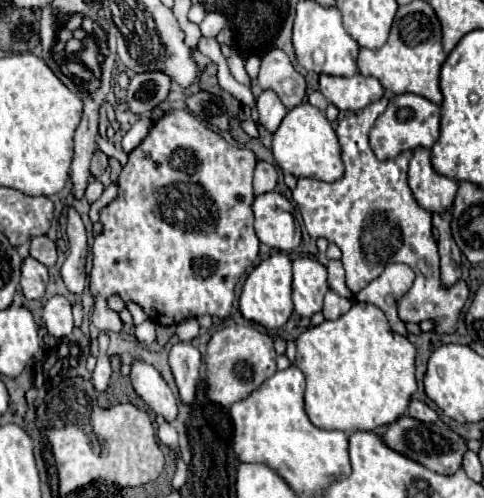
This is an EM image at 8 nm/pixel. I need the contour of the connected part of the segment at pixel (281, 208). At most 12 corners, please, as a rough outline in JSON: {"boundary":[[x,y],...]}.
{"boundary":[[278,192],[254,198],[258,240],[280,252],[302,236]]}

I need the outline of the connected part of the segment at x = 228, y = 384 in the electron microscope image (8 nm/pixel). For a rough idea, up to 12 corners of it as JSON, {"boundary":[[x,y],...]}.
{"boundary":[[230,324],[206,352],[208,398],[228,408],[274,372],[272,338]]}

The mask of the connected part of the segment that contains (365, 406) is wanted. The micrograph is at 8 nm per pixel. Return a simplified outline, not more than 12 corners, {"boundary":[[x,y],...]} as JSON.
{"boundary":[[372,304],[306,328],[324,430],[376,430],[416,392],[414,344]]}

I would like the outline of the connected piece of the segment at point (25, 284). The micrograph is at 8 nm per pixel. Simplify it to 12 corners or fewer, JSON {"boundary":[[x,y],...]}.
{"boundary":[[28,256],[20,286],[28,300],[44,296],[48,268]]}

